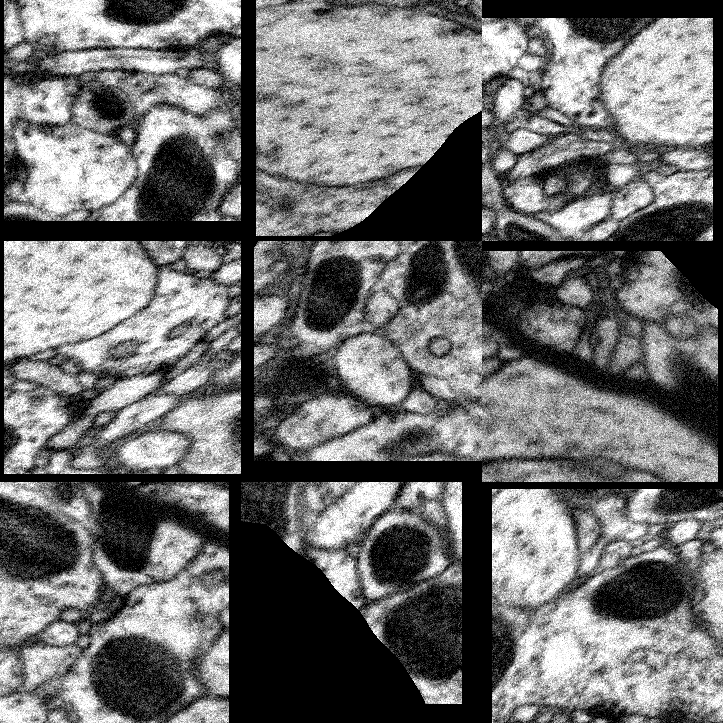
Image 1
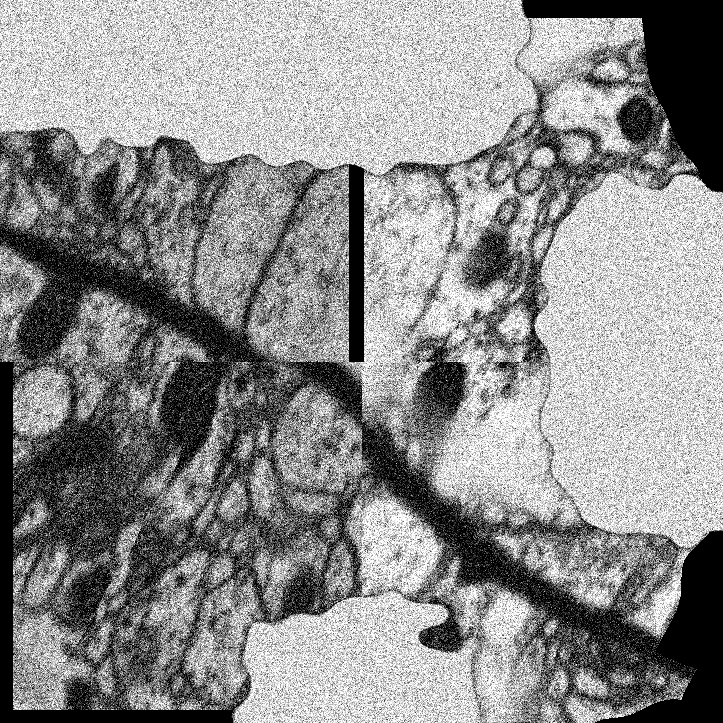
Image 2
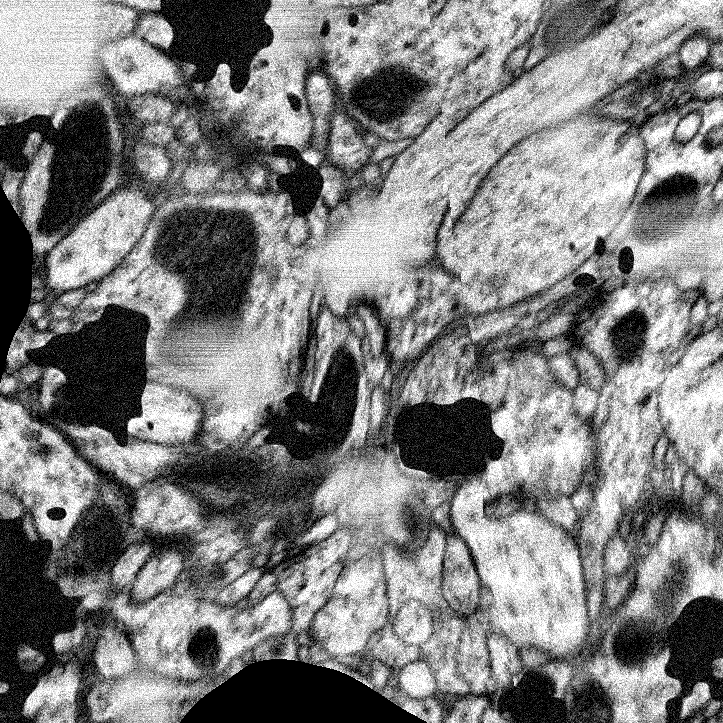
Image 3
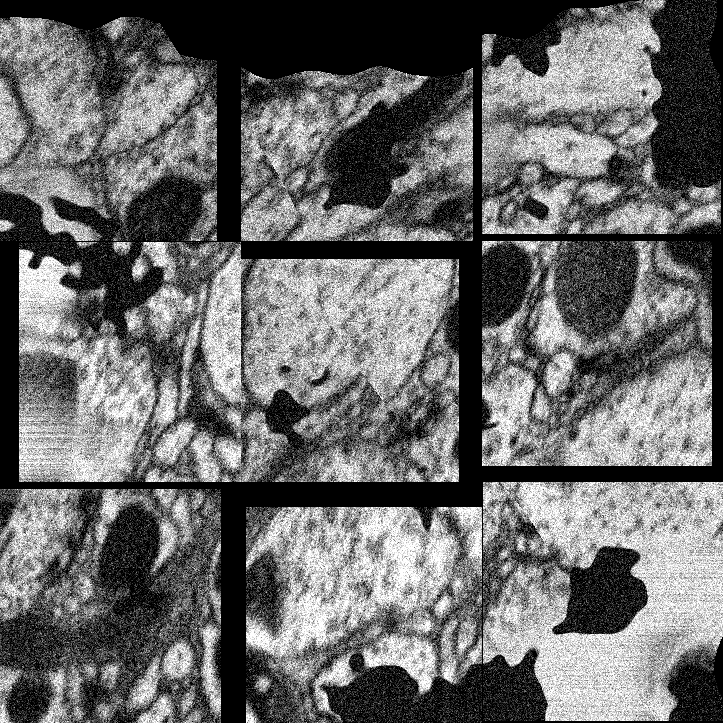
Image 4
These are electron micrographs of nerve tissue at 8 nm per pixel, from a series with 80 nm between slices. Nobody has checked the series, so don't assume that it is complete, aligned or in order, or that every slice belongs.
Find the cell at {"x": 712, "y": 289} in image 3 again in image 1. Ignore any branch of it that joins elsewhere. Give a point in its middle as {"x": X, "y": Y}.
{"x": 154, "y": 449}

